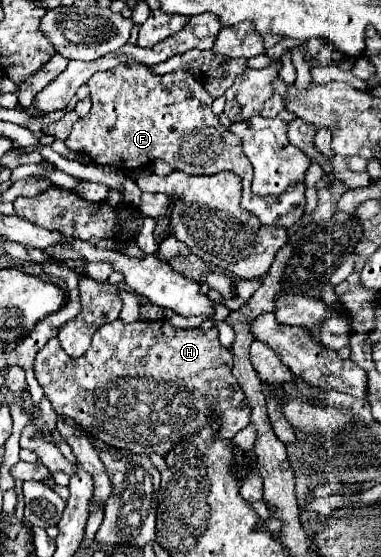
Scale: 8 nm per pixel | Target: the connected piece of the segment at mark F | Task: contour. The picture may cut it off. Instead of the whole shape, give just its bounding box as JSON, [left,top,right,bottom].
[65,63,305,227]

